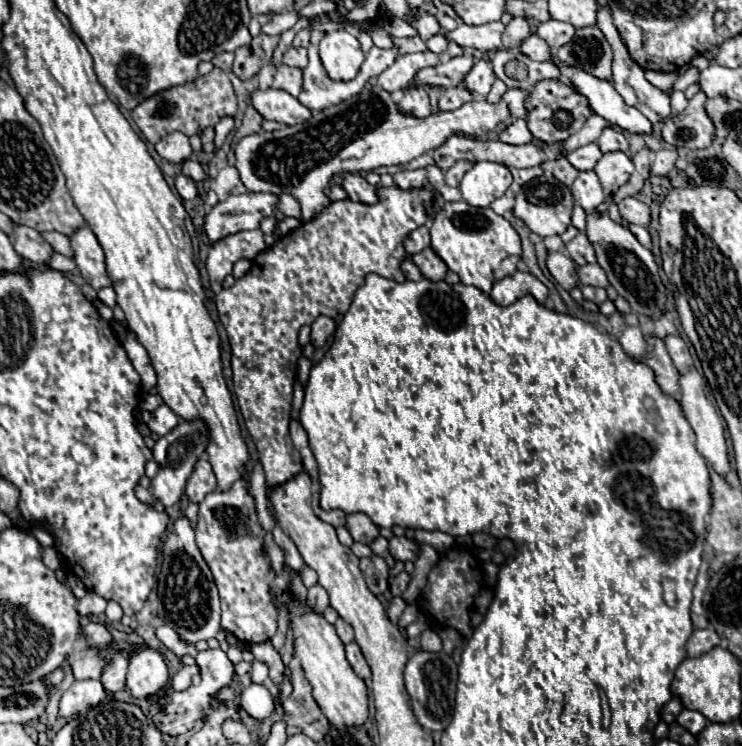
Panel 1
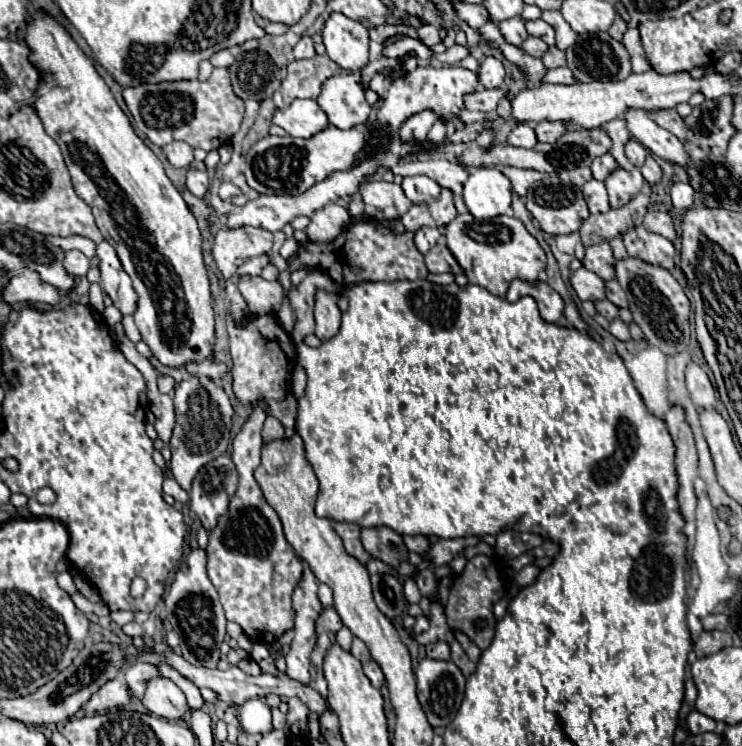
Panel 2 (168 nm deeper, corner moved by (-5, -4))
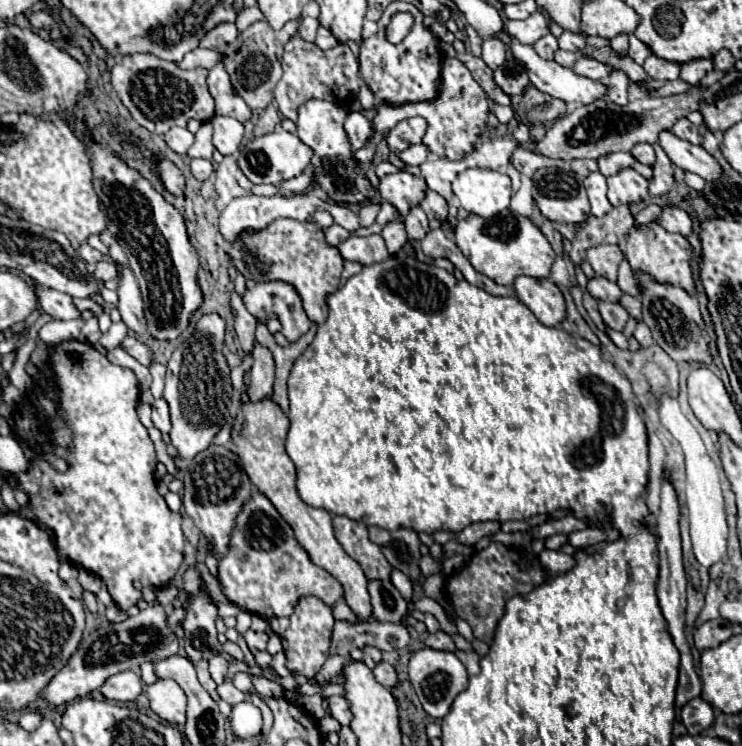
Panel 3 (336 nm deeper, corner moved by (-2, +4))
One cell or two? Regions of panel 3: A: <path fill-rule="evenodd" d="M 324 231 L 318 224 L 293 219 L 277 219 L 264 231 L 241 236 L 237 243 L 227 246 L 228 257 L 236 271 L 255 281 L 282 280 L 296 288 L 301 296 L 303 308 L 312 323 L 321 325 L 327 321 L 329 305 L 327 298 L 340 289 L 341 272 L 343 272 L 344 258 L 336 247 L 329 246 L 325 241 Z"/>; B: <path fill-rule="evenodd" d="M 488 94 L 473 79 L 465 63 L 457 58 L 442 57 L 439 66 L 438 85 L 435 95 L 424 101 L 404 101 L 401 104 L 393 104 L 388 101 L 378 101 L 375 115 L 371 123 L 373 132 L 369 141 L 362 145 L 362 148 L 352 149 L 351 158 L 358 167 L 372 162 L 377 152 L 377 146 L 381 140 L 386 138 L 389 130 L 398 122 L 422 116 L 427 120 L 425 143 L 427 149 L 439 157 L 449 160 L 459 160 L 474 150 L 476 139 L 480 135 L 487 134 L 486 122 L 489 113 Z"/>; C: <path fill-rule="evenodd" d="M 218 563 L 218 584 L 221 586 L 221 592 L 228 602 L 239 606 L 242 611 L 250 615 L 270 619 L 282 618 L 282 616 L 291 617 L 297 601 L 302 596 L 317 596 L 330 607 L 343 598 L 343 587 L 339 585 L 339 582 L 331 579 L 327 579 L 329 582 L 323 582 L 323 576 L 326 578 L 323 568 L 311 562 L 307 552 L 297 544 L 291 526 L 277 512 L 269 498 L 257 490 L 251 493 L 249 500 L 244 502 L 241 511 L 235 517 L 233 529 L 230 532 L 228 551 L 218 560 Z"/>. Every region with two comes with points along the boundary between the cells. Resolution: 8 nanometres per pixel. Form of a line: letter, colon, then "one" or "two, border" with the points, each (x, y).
A: one
B: one
C: one

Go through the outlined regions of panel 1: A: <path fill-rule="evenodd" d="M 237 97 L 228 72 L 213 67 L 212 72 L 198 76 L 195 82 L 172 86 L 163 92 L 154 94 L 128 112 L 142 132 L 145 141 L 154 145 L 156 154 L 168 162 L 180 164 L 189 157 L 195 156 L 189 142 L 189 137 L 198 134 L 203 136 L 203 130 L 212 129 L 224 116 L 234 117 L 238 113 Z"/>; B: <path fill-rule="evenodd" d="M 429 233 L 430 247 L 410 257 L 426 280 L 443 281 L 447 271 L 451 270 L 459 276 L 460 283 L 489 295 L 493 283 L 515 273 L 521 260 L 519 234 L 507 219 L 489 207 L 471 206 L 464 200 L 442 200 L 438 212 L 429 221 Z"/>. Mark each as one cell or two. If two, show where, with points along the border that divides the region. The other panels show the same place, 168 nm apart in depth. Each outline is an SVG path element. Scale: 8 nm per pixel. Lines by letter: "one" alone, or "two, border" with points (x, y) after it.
A: two, border (188, 137), (182, 131), (171, 131), (166, 133), (154, 145)
B: two, border (431, 247), (432, 251), (448, 269)

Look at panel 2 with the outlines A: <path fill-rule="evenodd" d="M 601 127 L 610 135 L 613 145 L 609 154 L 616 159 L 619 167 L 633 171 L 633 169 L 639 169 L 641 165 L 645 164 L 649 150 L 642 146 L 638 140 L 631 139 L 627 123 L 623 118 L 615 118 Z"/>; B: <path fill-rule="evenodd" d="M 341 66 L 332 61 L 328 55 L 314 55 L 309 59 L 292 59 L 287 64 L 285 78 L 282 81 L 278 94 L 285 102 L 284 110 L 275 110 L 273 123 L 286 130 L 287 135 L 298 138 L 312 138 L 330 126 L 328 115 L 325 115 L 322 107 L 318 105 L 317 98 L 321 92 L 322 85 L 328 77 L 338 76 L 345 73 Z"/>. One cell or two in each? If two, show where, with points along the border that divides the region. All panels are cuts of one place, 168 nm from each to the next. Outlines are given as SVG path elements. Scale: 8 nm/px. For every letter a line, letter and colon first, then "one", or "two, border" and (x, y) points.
A: two, border (630, 138), (624, 145), (624, 154), (635, 167)
B: two, border (316, 99), (297, 98), (285, 107)

